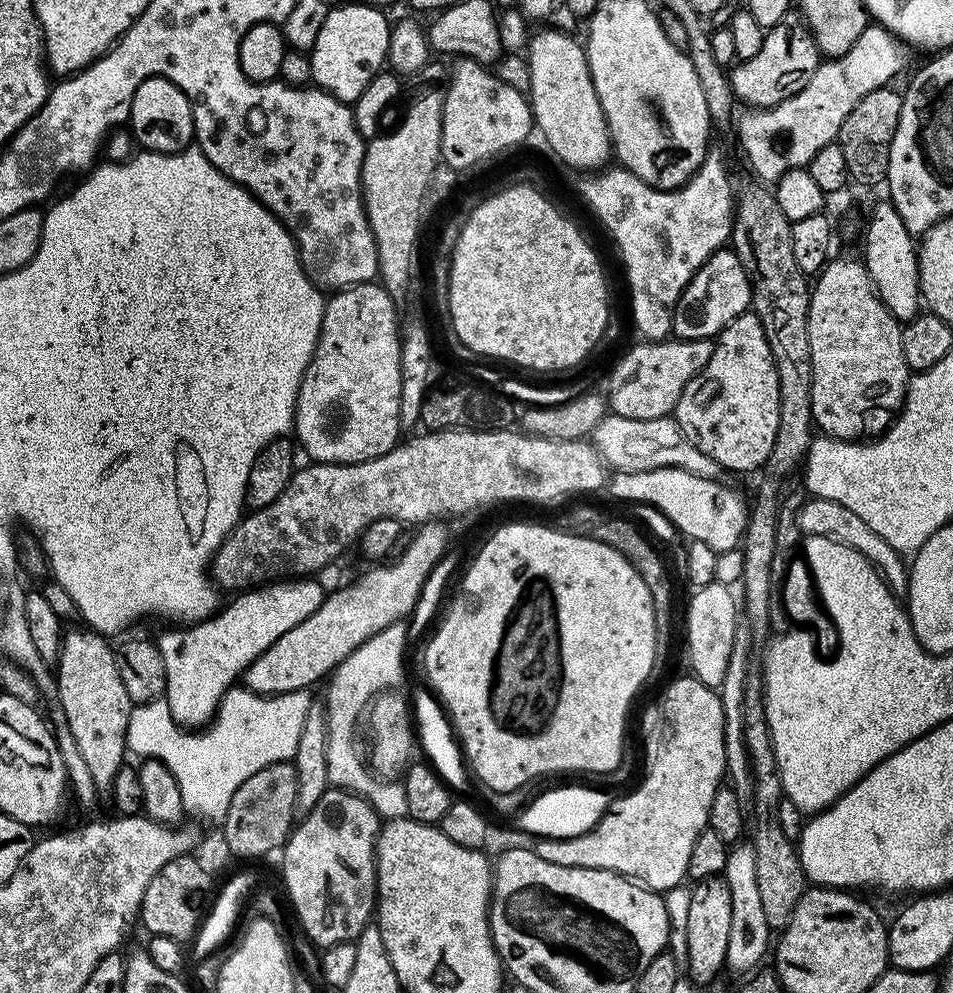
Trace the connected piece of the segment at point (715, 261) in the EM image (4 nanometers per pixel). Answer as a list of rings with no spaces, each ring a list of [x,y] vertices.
[[[728,246],[719,248],[690,278],[672,310],[671,335],[678,340],[712,340],[734,318],[752,307],[752,282],[738,254]]]

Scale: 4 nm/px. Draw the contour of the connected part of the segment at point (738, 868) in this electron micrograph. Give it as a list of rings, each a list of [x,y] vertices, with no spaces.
[[[740,842],[728,853],[728,861],[722,873],[724,881],[730,886],[730,938],[726,941],[727,971],[751,973],[761,967],[764,955],[769,955],[770,929],[766,922],[761,894],[757,887],[758,874],[754,871],[754,850],[751,843]]]

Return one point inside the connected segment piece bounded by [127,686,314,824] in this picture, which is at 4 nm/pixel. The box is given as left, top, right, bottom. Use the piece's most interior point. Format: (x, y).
(249, 731)

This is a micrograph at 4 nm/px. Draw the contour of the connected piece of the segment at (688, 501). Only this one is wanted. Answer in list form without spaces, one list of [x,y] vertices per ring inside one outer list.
[[[655,468],[645,472],[616,472],[611,477],[610,488],[620,500],[637,500],[640,504],[653,504],[674,527],[688,535],[689,541],[697,540],[706,542],[706,546],[713,548],[716,553],[722,553],[737,547],[744,539],[748,530],[749,505],[744,505],[744,500],[728,484],[723,484],[723,479],[710,476],[690,474],[681,468]]]

